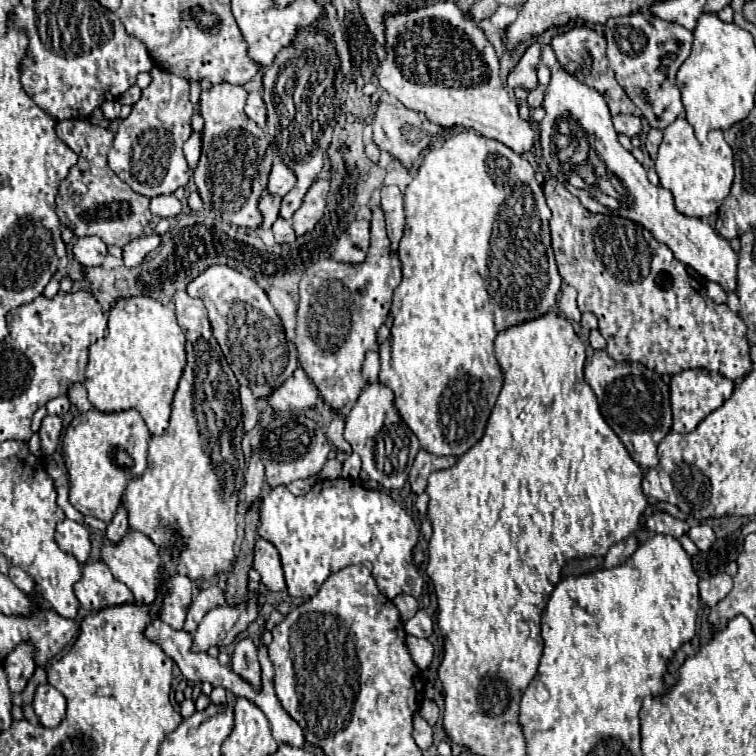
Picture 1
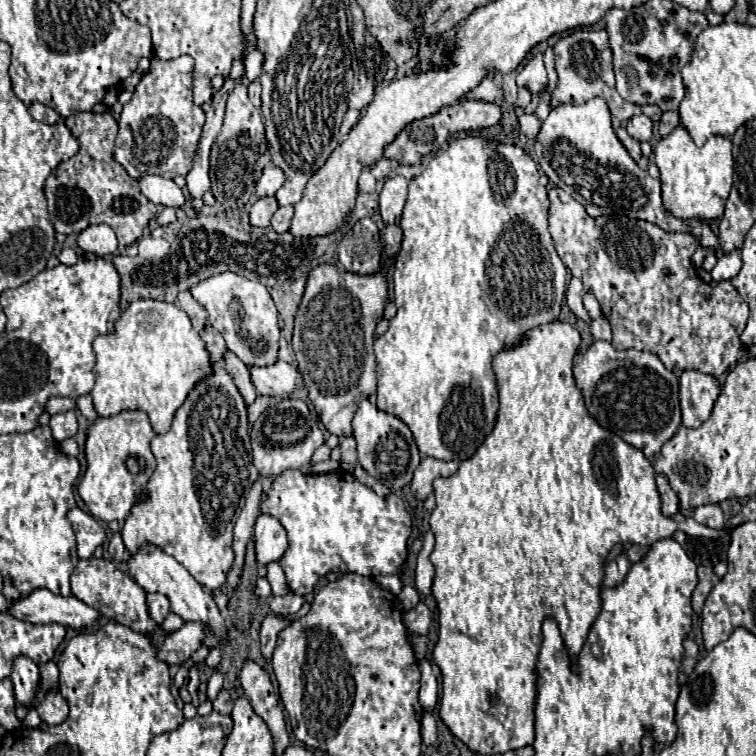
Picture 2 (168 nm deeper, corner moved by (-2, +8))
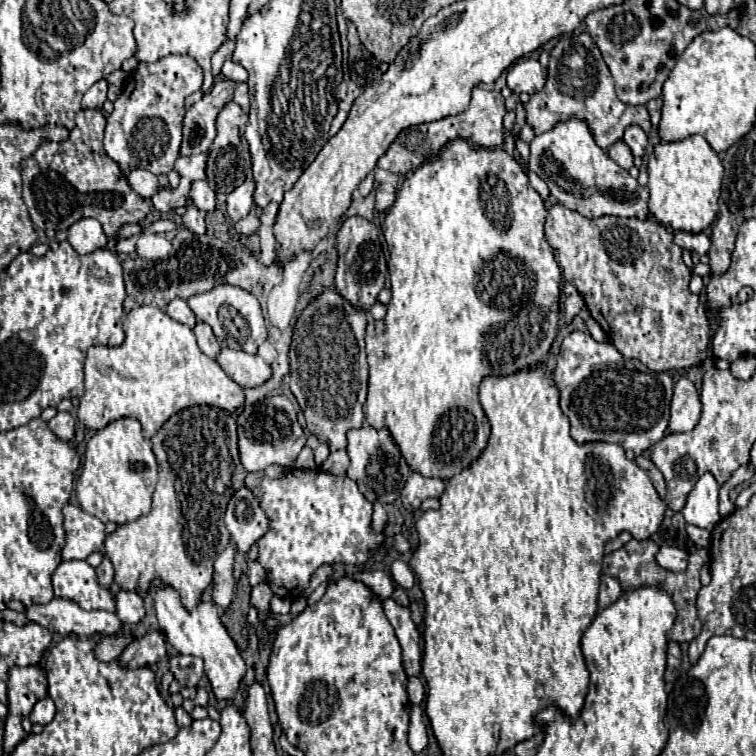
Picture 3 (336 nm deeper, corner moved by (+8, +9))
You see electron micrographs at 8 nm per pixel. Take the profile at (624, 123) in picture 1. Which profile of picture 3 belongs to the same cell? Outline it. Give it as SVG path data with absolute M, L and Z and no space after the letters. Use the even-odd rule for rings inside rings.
M628 126L624 132L624 142L632 150L634 156L644 156L646 146L648 146L648 136L640 126Z

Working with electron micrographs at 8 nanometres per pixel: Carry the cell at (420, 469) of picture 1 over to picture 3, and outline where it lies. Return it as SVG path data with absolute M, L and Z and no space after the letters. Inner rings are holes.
M412 472L410 478L406 480L400 500L406 510L418 510L422 500L440 498L444 488L446 488L446 484L440 478L424 478L424 476Z

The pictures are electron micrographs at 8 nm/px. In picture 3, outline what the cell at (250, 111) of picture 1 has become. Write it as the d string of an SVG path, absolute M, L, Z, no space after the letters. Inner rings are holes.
M240 82L238 86L236 86L236 90L234 90L234 102L238 104L238 106L242 106L242 110L250 110L250 98L248 98L248 84L244 84L244 82Z

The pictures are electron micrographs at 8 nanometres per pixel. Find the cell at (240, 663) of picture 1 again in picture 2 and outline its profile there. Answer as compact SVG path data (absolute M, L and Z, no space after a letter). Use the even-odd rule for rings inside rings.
M248 659L248 661L244 661L238 679L240 679L244 695L250 699L254 711L266 721L266 725L274 737L274 743L276 743L276 755L280 755L288 747L290 739L286 733L284 713L278 705L278 697L274 693L270 675L258 663Z

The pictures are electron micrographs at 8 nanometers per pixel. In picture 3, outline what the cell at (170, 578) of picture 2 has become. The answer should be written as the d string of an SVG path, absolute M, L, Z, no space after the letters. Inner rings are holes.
M160 582L154 584L152 588L152 598L154 598L154 606L156 606L156 616L158 616L158 624L162 634L166 636L166 640L180 652L180 654L190 654L190 656L198 656L204 660L204 672L210 680L212 692L216 696L218 702L222 700L232 700L238 690L240 690L240 682L246 674L246 664L234 644L234 640L230 638L230 634L226 632L226 628L220 622L218 610L214 604L198 604L194 612L186 612L180 596L174 588L164 586Z

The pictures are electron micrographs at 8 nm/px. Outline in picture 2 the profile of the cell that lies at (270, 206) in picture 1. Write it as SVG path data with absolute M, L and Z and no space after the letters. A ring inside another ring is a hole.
M274 195L258 199L250 209L250 225L252 227L270 227L270 219L278 209L278 201Z

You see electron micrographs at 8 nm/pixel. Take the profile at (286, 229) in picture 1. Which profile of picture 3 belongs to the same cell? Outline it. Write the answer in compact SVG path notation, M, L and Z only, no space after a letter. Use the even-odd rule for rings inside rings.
M270 202L270 204L262 210L260 222L262 222L264 226L272 226L274 220L276 220L276 214L278 214L278 204L276 204L276 202Z

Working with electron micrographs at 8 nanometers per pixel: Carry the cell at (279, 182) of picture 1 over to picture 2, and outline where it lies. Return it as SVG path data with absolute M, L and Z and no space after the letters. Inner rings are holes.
M268 165L260 177L260 181L256 183L256 197L266 197L266 195L274 195L284 183L284 171L280 171L280 167L276 165Z

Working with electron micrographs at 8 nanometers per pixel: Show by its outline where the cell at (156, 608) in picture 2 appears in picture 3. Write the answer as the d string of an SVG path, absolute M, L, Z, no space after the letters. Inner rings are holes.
M120 590L120 592L114 594L114 602L116 602L116 616L124 624L136 624L146 614L144 600L136 592L124 592L124 590Z

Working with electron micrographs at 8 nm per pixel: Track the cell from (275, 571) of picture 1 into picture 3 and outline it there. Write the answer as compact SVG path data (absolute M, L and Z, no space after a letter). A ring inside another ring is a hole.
M246 486L232 494L226 506L224 524L240 552L248 552L250 546L258 542L268 530L268 518Z

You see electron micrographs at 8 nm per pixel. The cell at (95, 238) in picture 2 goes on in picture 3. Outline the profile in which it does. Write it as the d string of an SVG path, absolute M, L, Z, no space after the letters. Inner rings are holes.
M82 218L82 220L74 222L74 226L70 226L68 242L72 244L72 248L78 254L90 254L98 248L106 248L108 238L106 238L102 226L98 226L98 222L94 222L94 218Z

